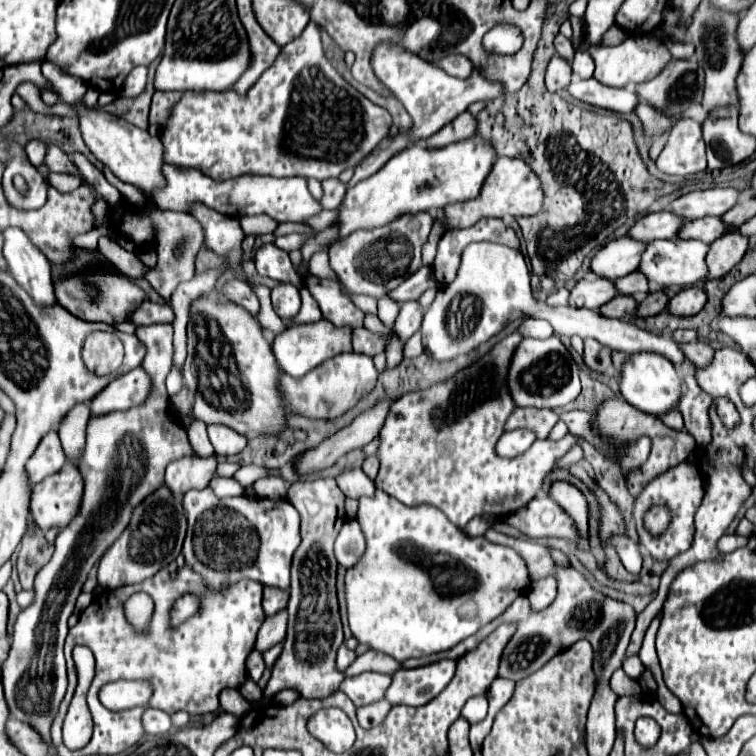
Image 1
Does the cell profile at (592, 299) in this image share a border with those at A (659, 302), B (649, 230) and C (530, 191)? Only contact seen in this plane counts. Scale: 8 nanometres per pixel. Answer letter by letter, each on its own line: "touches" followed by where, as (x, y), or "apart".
A: apart
B: apart
C: apart

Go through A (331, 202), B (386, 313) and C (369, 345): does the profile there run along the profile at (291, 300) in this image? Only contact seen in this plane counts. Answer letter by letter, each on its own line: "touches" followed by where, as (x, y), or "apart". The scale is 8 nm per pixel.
A: apart
B: apart
C: apart

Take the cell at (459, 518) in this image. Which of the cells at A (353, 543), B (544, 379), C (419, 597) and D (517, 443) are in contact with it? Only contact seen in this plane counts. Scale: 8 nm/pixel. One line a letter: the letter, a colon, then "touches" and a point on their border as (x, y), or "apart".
A: apart
B: touches (508, 375)
C: touches (420, 505)
D: touches (510, 457)

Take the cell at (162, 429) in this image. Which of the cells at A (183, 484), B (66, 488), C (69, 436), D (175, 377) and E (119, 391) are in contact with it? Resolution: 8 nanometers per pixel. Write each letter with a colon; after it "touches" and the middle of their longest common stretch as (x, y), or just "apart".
A: touches (173, 460)
B: touches (81, 498)
C: touches (85, 439)
D: touches (166, 381)
E: touches (133, 406)

